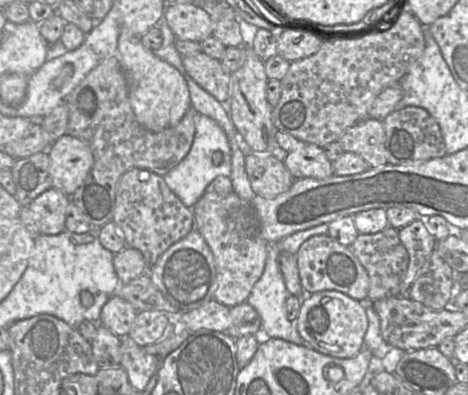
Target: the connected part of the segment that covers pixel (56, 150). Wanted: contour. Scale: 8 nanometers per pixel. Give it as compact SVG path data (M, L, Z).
M65 134L54 141L46 151L50 157L52 187L71 198L94 164L89 144Z

